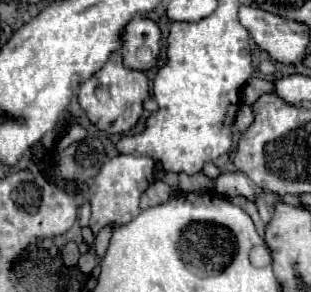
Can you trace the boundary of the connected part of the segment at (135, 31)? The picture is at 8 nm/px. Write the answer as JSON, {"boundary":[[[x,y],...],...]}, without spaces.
{"boundary":[[[135,16],[121,32],[119,54],[125,68],[149,72],[157,66],[161,56],[161,28],[151,18]]]}

